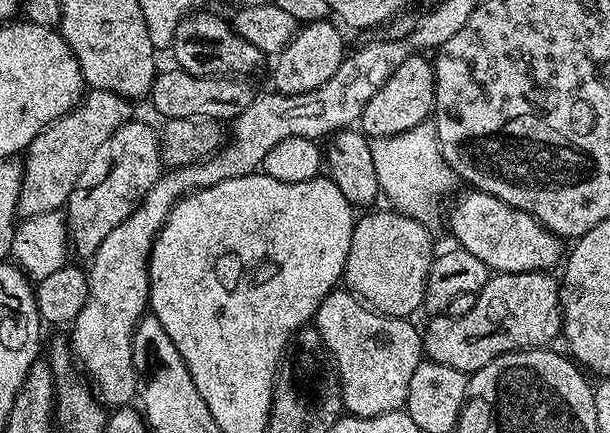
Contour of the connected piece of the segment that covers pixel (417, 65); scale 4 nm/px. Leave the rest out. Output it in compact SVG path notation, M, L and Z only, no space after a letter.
M413 52L406 60L402 60L394 76L390 76L390 80L378 88L378 93L370 100L370 104L366 104L358 126L369 139L398 136L429 121L436 104L436 71L433 63L424 58L427 57L423 53Z

